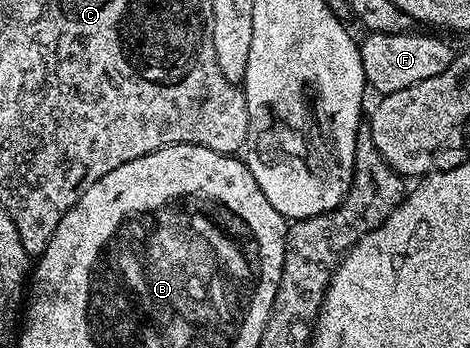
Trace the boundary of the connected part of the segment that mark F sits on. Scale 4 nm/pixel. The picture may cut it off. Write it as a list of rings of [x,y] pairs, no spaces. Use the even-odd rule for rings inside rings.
[[[412,31],[409,33],[372,33],[362,38],[359,50],[361,63],[365,67],[368,86],[382,95],[401,91],[405,87],[413,87],[413,83],[421,83],[421,79],[433,79],[433,75],[441,75],[445,67],[449,67],[453,56],[453,48],[447,41],[439,37],[430,37],[427,33]]]

